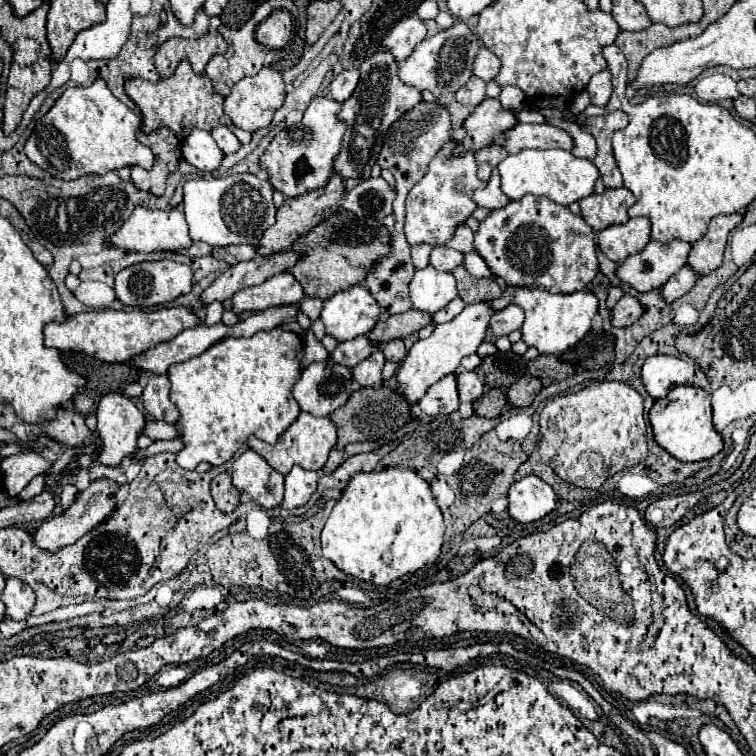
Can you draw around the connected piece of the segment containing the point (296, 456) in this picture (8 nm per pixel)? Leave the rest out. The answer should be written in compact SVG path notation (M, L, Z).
M301 412L299 418L279 436L279 440L275 444L267 444L255 436L251 436L247 440L249 448L255 450L257 454L261 454L277 472L281 472L283 476L295 466L299 464L301 468L305 470L321 470L327 462L327 456L329 456L329 450L335 446L337 442L337 430L335 430L335 424L329 420L329 418L317 418L309 412Z

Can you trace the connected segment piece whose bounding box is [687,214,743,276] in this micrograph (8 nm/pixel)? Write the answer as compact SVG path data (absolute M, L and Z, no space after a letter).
M741 214L715 216L709 222L709 228L707 228L705 236L691 244L691 254L687 258L687 264L699 276L705 276L705 274L709 274L709 272L713 272L713 270L717 270L721 266L727 236L741 220L743 220Z

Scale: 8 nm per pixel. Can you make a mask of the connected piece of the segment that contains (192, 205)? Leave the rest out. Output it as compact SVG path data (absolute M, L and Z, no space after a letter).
M235 174L227 178L193 178L183 184L183 212L189 224L193 242L201 240L209 246L251 244L255 246L261 234L275 224L275 206L271 200L269 180L253 174Z

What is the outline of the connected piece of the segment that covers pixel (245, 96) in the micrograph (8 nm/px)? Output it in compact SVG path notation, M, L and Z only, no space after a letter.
M263 66L255 76L245 76L241 78L233 88L231 94L225 98L225 114L233 120L235 126L255 132L259 128L267 128L271 124L271 118L277 108L281 108L285 100L285 84L283 78L277 70L271 66Z

